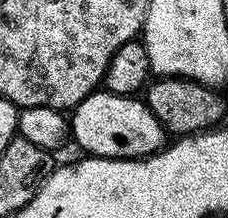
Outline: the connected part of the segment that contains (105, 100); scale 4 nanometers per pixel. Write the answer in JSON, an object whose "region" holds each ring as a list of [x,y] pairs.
{"region":[[[106,92],[93,93],[73,107],[69,114],[69,134],[73,140],[75,137],[84,155],[97,158],[147,158],[158,154],[169,138],[146,101]]]}

